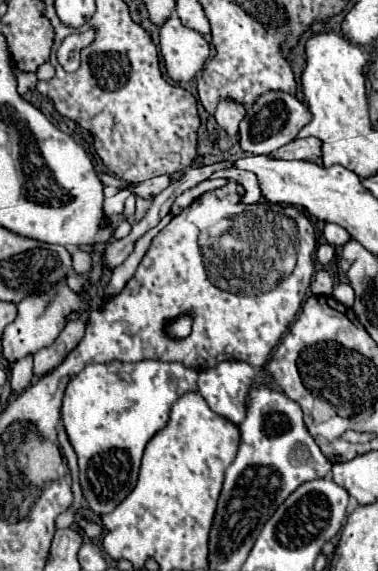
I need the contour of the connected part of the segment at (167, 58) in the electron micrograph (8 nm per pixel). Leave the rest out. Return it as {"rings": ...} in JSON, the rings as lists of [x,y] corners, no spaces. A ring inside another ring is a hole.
{"rings":[[[174,17],[160,25],[160,53],[168,77],[176,83],[188,83],[202,71],[210,55],[210,45],[198,31],[184,27],[180,19]]]}

